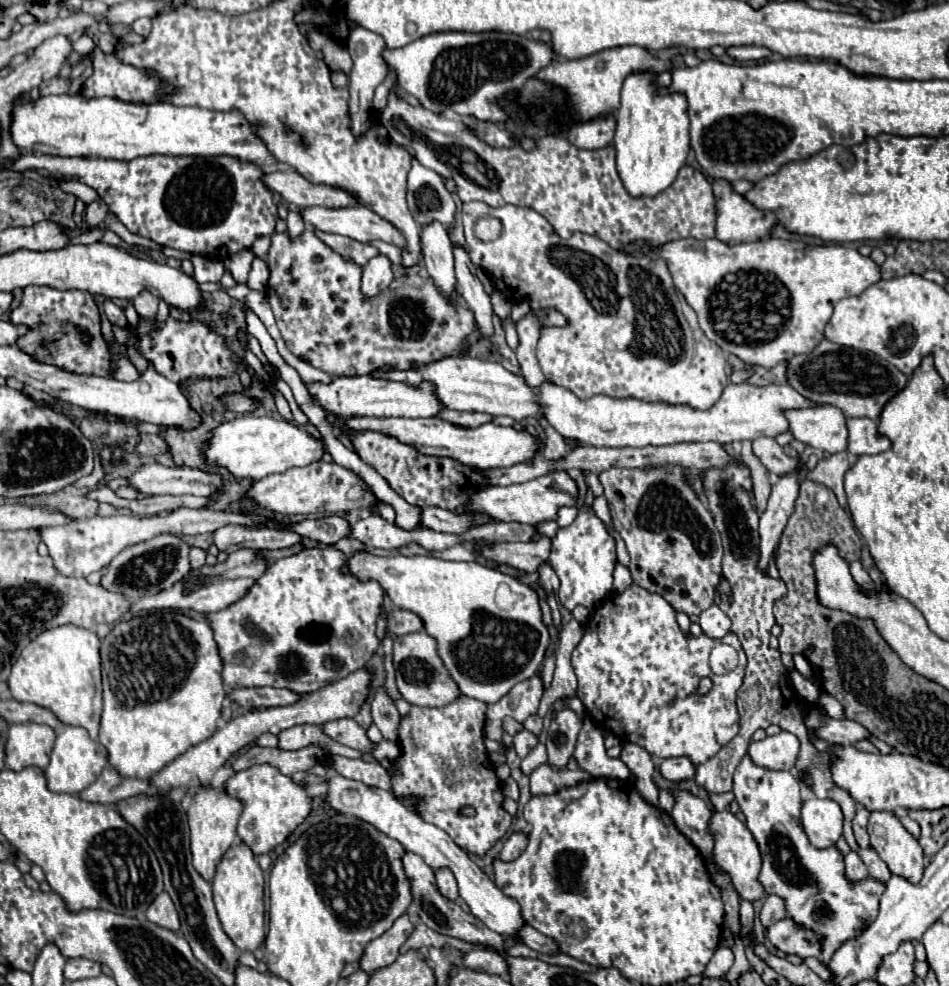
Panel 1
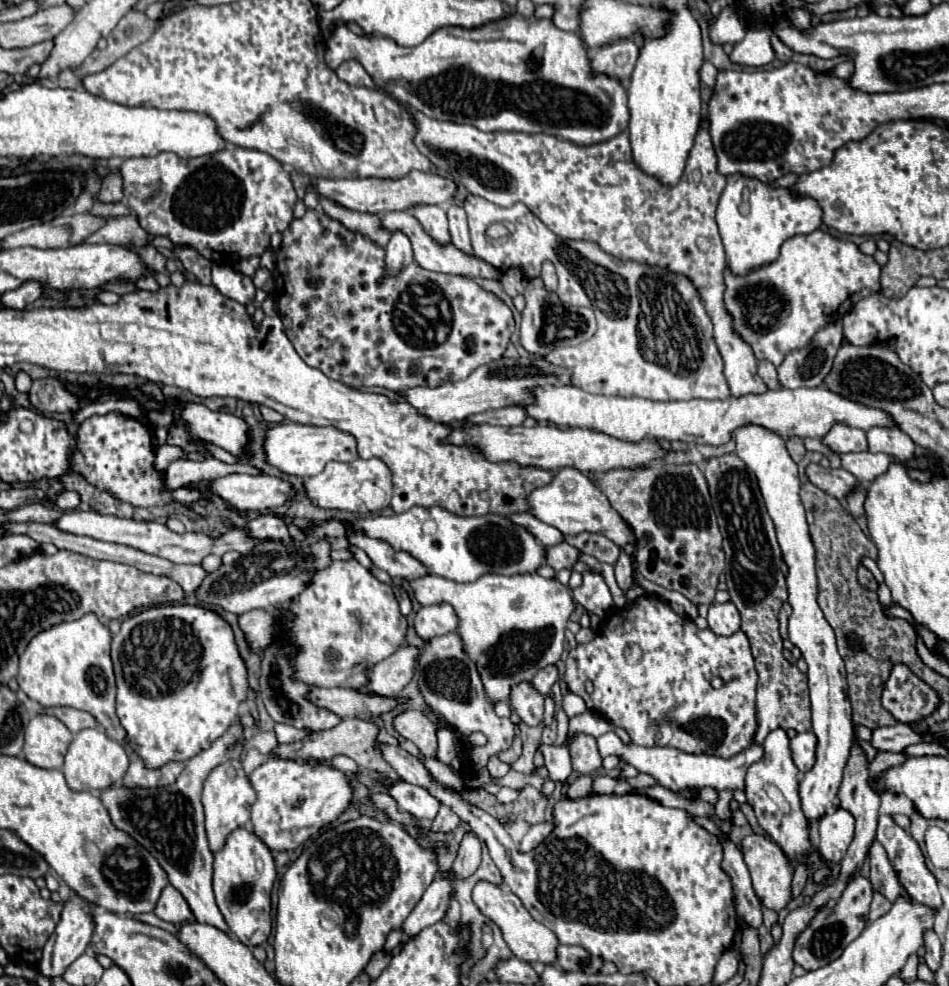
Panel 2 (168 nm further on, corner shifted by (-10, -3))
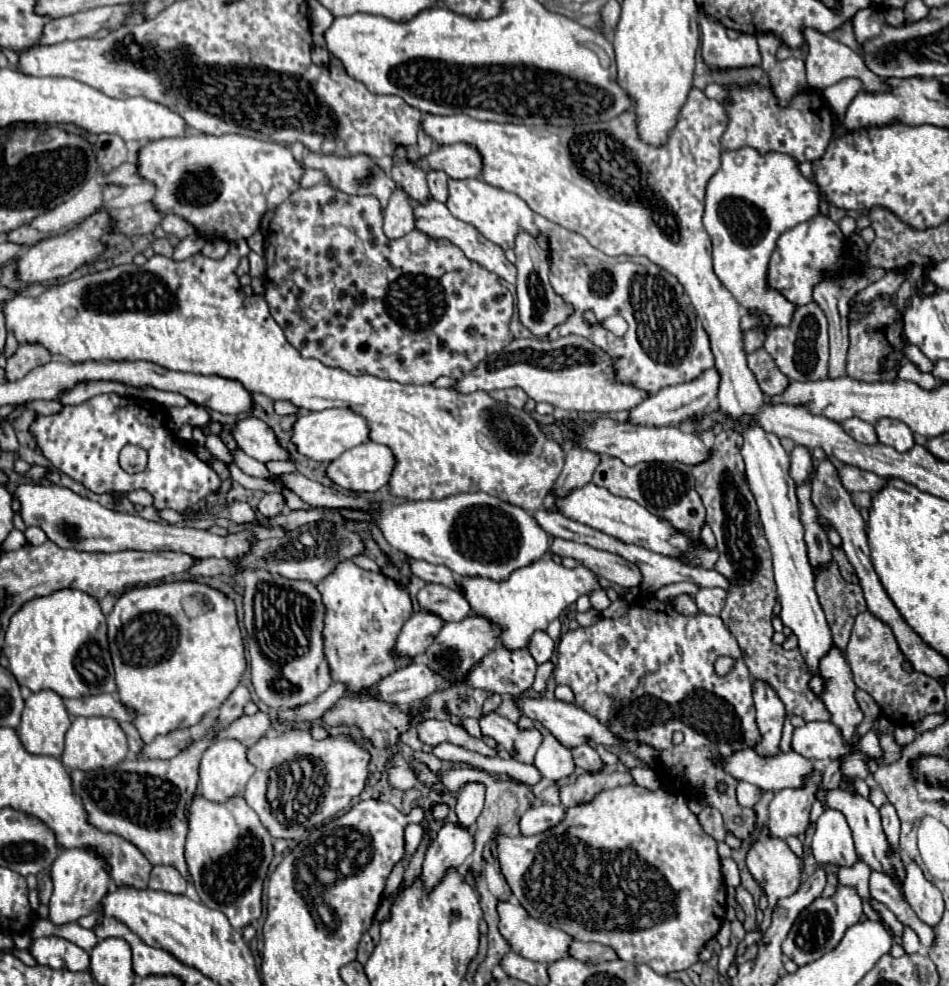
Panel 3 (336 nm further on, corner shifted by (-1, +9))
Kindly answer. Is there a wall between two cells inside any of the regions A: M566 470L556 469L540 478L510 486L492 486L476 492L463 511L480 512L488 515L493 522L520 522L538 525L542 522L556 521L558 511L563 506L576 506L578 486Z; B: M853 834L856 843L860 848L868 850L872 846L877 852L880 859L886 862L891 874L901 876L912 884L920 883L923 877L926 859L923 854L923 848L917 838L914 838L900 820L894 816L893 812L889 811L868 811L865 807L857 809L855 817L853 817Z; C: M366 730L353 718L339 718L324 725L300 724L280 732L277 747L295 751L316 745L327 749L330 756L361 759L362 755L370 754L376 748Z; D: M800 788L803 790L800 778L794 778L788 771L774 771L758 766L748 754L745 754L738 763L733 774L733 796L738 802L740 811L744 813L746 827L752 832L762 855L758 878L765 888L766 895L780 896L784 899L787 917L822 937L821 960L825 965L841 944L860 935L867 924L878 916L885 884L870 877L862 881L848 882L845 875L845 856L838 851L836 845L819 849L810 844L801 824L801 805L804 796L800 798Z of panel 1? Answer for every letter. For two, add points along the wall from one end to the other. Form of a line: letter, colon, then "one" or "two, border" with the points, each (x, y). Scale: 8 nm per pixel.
A: one
B: two, border (869, 811), (866, 830), (871, 845)
C: two, border (323, 725), (322, 729), (325, 733), (338, 742), (357, 749), (363, 754)
D: one

